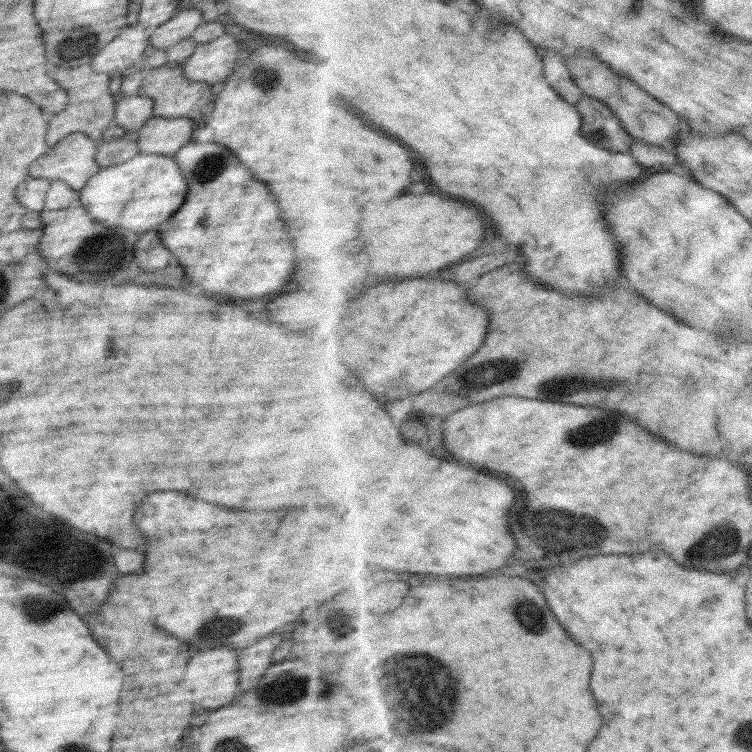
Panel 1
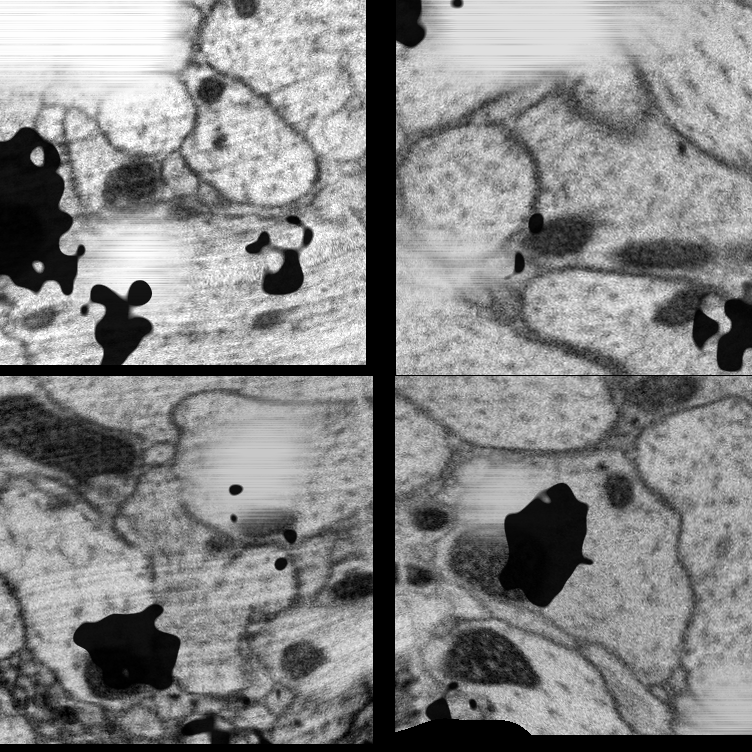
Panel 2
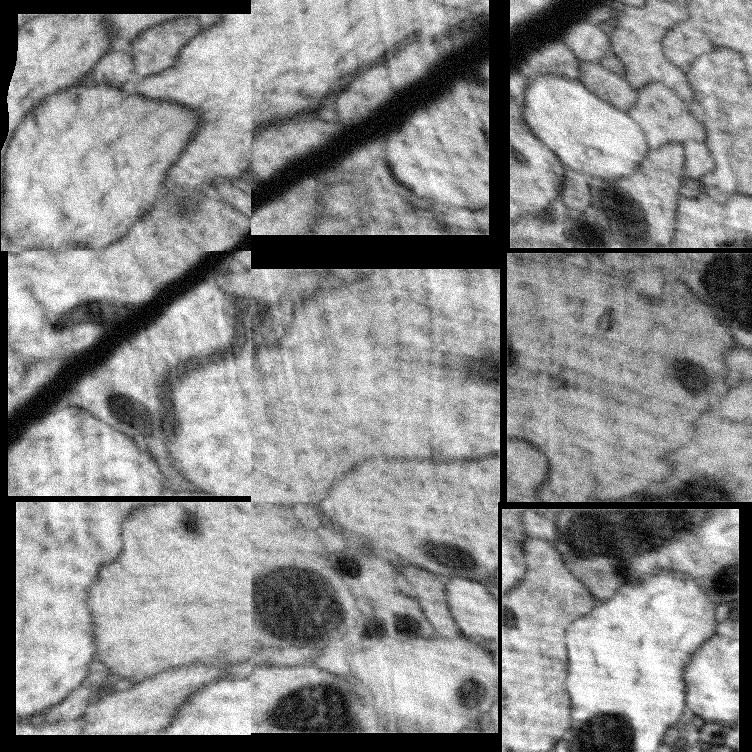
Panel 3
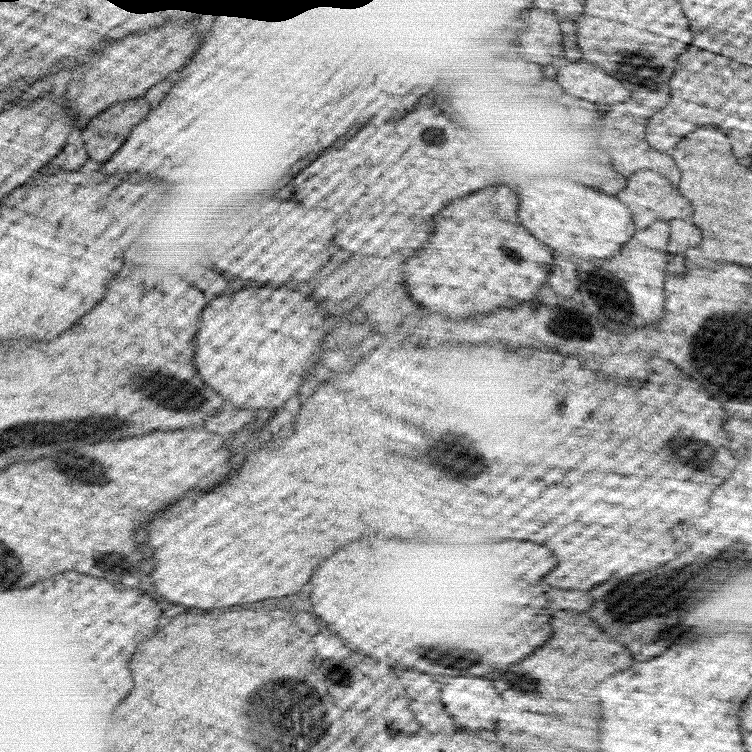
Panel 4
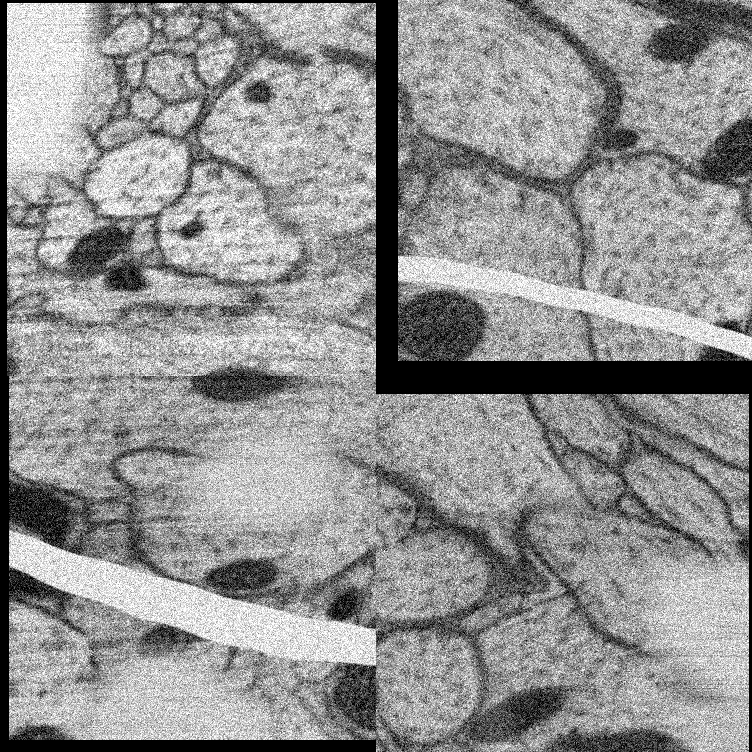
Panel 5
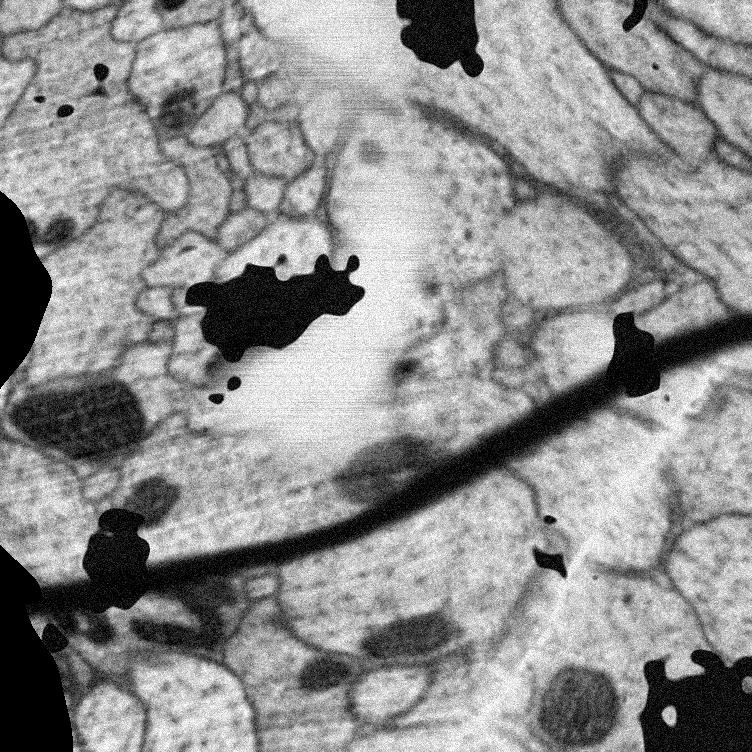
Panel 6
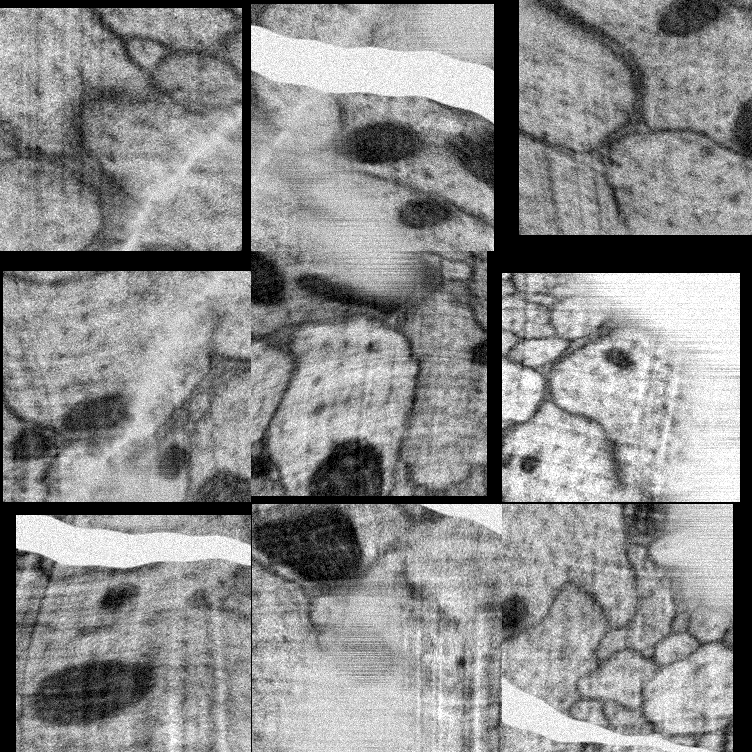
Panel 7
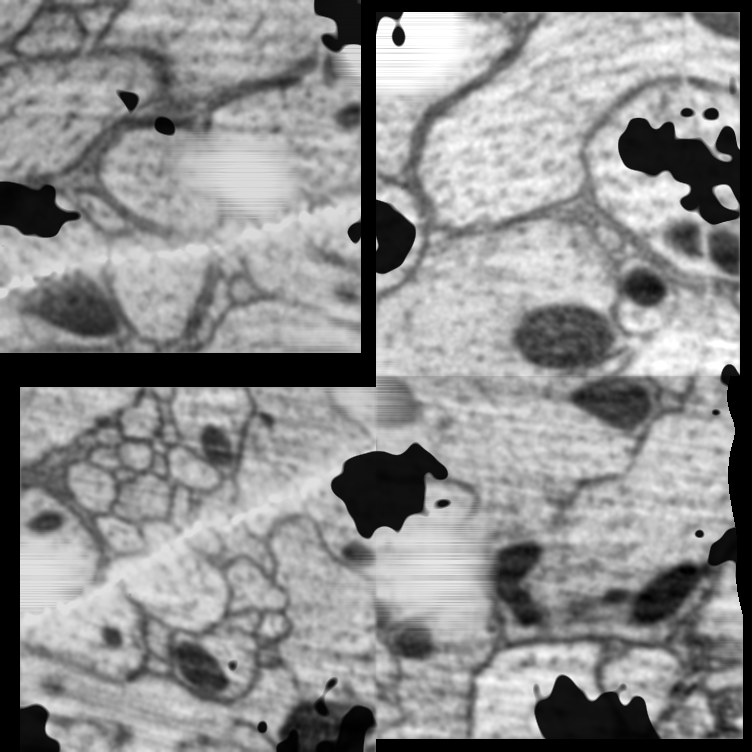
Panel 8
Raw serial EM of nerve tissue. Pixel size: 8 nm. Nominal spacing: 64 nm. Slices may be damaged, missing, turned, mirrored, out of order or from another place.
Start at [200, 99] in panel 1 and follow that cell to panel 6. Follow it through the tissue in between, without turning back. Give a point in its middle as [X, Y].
[283, 151]

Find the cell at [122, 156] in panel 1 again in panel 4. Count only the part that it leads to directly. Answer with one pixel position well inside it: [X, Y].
[606, 178]

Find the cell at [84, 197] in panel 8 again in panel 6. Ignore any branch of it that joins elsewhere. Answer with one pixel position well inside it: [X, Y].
[650, 296]

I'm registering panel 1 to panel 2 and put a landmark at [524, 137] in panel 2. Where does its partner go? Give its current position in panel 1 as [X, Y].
[490, 291]

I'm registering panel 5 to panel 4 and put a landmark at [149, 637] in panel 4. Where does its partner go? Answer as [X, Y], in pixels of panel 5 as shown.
[574, 224]

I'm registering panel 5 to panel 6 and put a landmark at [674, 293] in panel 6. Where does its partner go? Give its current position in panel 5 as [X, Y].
[539, 603]

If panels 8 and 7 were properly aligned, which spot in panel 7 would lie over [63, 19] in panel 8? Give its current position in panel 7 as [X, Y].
[188, 54]

